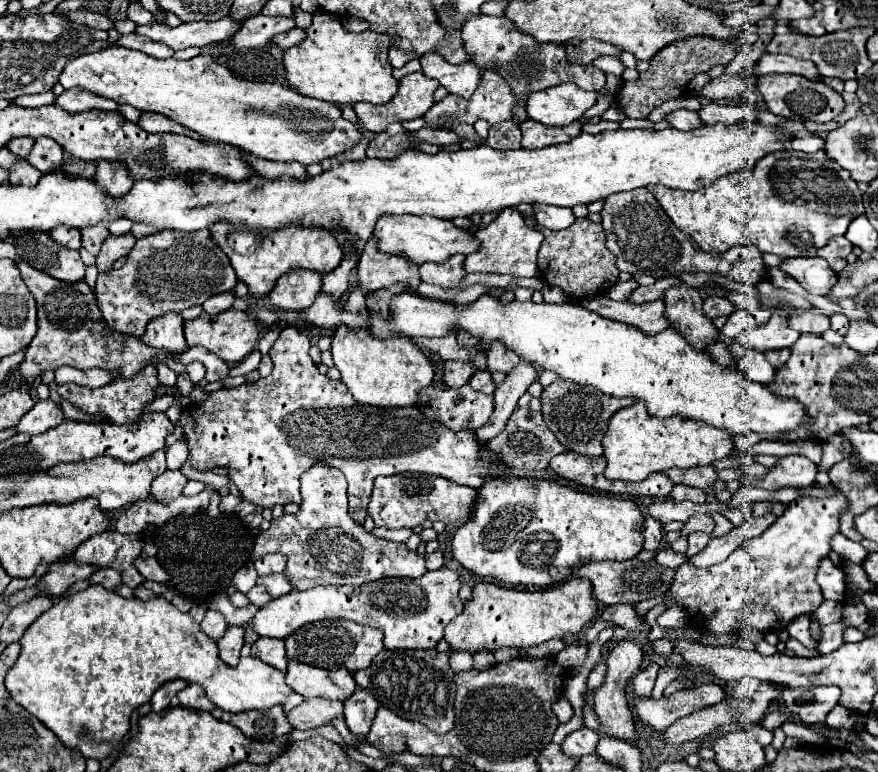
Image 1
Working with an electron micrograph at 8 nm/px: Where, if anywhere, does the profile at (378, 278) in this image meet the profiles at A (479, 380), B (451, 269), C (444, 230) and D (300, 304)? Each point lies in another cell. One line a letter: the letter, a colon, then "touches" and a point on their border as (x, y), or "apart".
A: apart
B: touches (419, 273)
C: touches (394, 253)
D: apart

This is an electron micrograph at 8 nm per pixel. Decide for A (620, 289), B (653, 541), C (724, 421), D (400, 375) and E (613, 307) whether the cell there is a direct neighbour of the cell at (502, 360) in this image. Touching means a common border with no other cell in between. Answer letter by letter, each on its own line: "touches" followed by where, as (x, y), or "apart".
A: apart
B: apart
C: touches (506, 346)
D: apart
E: apart

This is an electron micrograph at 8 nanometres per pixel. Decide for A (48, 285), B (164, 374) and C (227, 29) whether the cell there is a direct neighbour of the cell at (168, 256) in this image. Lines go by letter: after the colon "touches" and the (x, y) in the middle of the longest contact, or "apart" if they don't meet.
A: touches (106, 322)
B: apart
C: apart

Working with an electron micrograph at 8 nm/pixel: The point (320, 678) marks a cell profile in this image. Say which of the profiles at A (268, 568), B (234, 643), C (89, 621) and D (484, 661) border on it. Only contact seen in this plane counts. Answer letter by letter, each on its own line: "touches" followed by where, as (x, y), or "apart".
A: apart
B: apart
C: touches (287, 683)
D: apart

